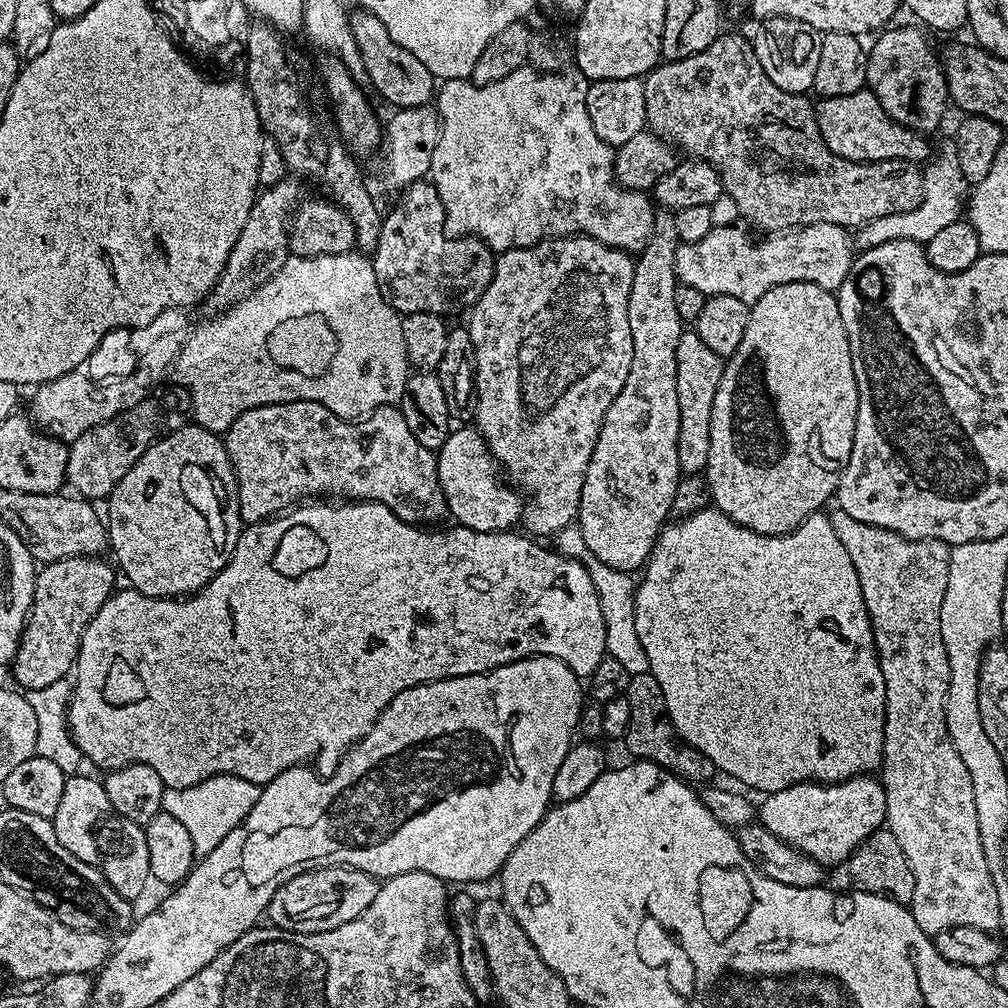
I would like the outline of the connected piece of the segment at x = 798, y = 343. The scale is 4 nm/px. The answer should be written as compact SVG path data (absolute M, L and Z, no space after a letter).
M786 282L782 286L774 286L774 290L766 290L766 294L762 294L762 298L758 298L748 309L746 334L742 334L738 350L727 357L722 382L718 382L718 394L714 394L714 410L710 410L710 458L706 475L714 507L726 514L726 518L758 534L785 536L788 532L796 531L798 526L802 526L802 522L806 522L806 518L821 511L825 507L823 504L836 495L840 475L854 446L859 401L858 382L854 378L854 362L850 354L850 338L846 334L846 326L842 326L842 314L838 310L835 295L810 282Z

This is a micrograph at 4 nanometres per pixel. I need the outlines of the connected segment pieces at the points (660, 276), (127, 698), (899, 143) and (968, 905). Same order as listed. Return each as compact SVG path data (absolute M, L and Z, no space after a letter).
M668 222L665 228L657 227L653 231L648 237L647 244L641 247L635 257L636 269L634 282L630 286L628 303L630 330L634 342L634 362L630 362L630 374L626 374L626 386L622 386L610 410L606 410L606 418L602 422L602 430L598 434L598 442L594 446L590 466L582 482L578 527L582 538L586 538L589 557L614 570L629 574L635 573L635 568L636 571L643 569L647 564L648 555L652 553L656 539L660 536L660 529L665 527L669 519L674 502L674 490L682 475L678 462L678 382L676 381L676 355L682 321L678 314L678 306L674 306L674 294L678 287L677 247L676 225Z
M373 500L304 502L299 506L293 507L291 510L285 511L283 514L277 514L269 519L260 521L258 524L247 525L241 531L238 542L234 546L234 554L230 554L228 565L206 587L193 595L183 598L153 598L151 596L143 596L143 594L131 586L125 587L125 592L120 592L121 590L113 591L112 597L105 602L102 610L98 610L98 614L94 614L94 618L86 626L86 634L82 634L82 642L80 643L80 649L76 655L74 665L77 680L73 686L72 699L68 706L68 728L72 733L72 738L77 744L78 750L81 751L83 759L88 762L93 760L98 767L104 768L103 770L121 768L127 764L154 766L154 770L158 770L158 778L162 778L165 788L189 788L206 778L219 775L246 778L246 782L254 782L263 786L270 783L274 778L278 778L278 774L282 774L282 770L307 765L309 762L312 762L308 760L314 759L315 756L315 771L319 775L326 777L334 774L334 770L340 764L340 759L348 753L349 748L360 741L371 730L376 719L384 712L384 707L395 696L402 694L402 690L406 690L407 688L413 688L419 684L429 684L435 680L445 680L448 676L469 676L470 674L478 674L479 672L489 672L503 664L509 664L515 660L525 660L527 656L553 656L561 660L566 666L570 666L570 670L575 676L591 678L594 670L598 670L598 662L602 662L602 658L606 654L606 630L608 627L602 614L598 590L588 573L587 563L575 560L572 556L566 556L559 550L551 552L550 549L543 548L540 545L543 543L537 542L531 535L523 534L524 536L519 536L519 531L516 530L479 532L478 530L470 530L469 528L461 528L459 526L451 527L444 528L441 532L432 532L436 530L429 530L427 527L415 524L407 524L402 518L398 518L398 514L394 514L389 508Z
M861 90L841 96L826 96L819 103L815 105L818 130L826 146L830 146L834 154L847 160L865 162L908 160L917 166L923 165L929 159L929 137L891 120L886 110L882 110L882 102L878 102L878 98L871 90Z
M836 510L831 513L834 534L842 546L846 546L846 554L850 554L850 562L854 562L854 570L858 570L858 582L862 586L862 598L866 602L866 610L870 614L872 633L876 643L876 656L882 666L882 678L886 682L886 718L884 719L884 758L882 761L882 783L886 794L886 827L898 838L898 846L902 846L902 854L906 854L906 862L910 862L910 870L914 870L914 898L911 902L914 922L922 926L922 930L935 934L954 926L974 926L978 930L995 933L1000 926L998 910L998 890L994 878L990 874L990 866L986 862L986 854L982 850L982 838L978 834L978 806L974 806L974 782L970 782L970 774L962 758L958 758L958 750L954 750L954 742L950 738L950 730L946 726L946 698L950 690L950 658L946 654L946 642L942 642L942 598L946 598L946 582L950 582L950 554L952 548L940 540L908 540L897 532L891 532L878 526L870 526L860 522L858 518L850 518L850 514Z

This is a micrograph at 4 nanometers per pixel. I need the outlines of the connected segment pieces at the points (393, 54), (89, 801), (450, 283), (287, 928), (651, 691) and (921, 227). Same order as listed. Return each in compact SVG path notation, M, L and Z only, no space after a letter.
M363 10L353 11L353 16L348 20L348 28L352 31L351 43L360 54L362 72L368 75L370 83L376 87L376 92L388 104L393 104L393 109L417 108L423 104L432 104L434 93L438 84L430 70L410 54L398 42L390 39L390 30L373 12Z
M69 775L64 781L62 799L51 818L54 834L58 834L58 842L62 842L74 858L82 858L82 862L98 869L122 898L139 901L152 875L143 827L130 822L130 818L122 818L122 814L110 806L110 798L106 798L106 790L99 779L82 775Z
M427 179L416 180L403 189L404 201L397 208L387 209L382 219L382 230L378 234L378 246L371 253L374 274L378 278L384 301L395 312L401 314L434 314L451 317L451 312L471 309L482 298L486 286L496 269L496 256L477 236L469 235L453 238L444 230L444 207L438 198L438 190Z
M312 866L301 870L282 886L270 898L266 913L271 927L280 928L284 932L325 932L334 930L334 926L342 926L342 922L350 922L374 902L374 894L378 887L377 877L359 872L357 868L343 866Z
M650 671L629 676L626 695L630 702L630 726L622 738L622 744L626 752L628 747L629 757L652 760L658 766L677 774L684 774L692 756L694 757L694 752L676 734L676 728L672 725L672 719L666 710L662 686L658 686L658 678L654 678L654 674Z
M948 138L941 142L937 152L935 149L924 172L924 197L919 206L913 212L874 218L870 223L860 225L854 232L855 247L860 250L873 248L875 244L890 240L913 240L919 244L927 243L927 240L934 238L934 234L950 226L950 222L961 219L965 215L966 201L969 196L970 185L962 174L962 166L958 162L955 139Z

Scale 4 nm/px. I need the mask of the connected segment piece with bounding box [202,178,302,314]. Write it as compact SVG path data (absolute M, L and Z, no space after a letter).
M281 178L275 184L267 185L257 195L254 206L250 210L250 218L246 218L246 226L242 226L242 234L238 234L238 242L234 242L234 250L230 250L230 258L226 262L218 282L203 301L202 308L205 308L208 314L219 314L226 311L227 308L234 307L239 300L245 300L251 292L258 290L258 286L262 286L270 277L278 274L278 270L282 270L282 266L288 261L290 255L288 246L290 217L302 196L299 186L301 187L295 179Z

